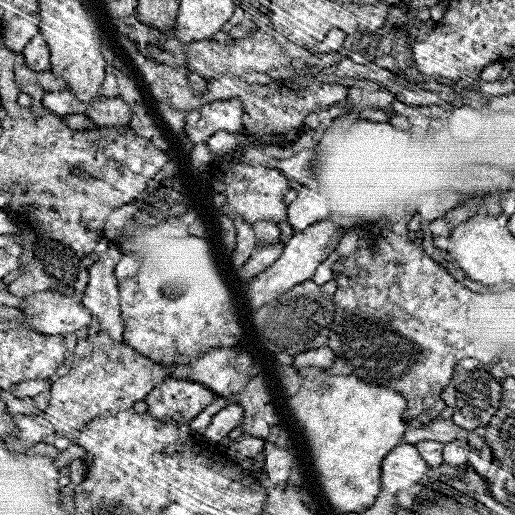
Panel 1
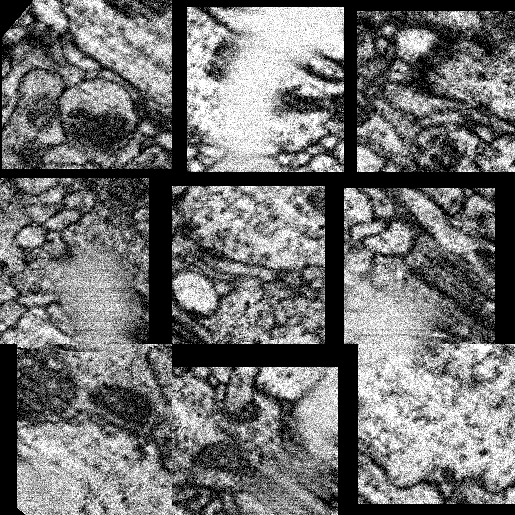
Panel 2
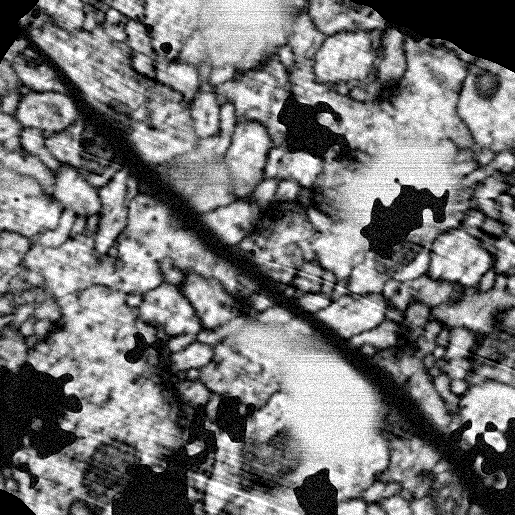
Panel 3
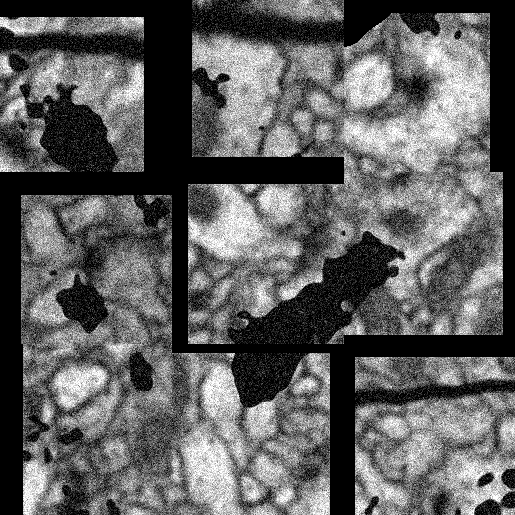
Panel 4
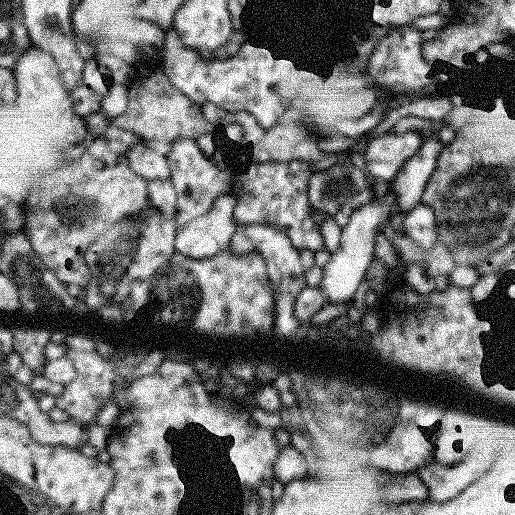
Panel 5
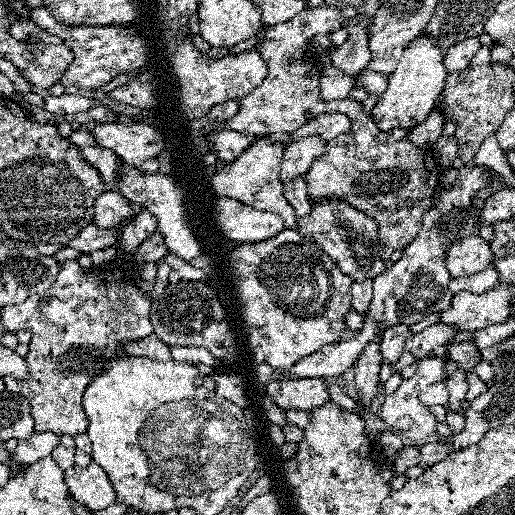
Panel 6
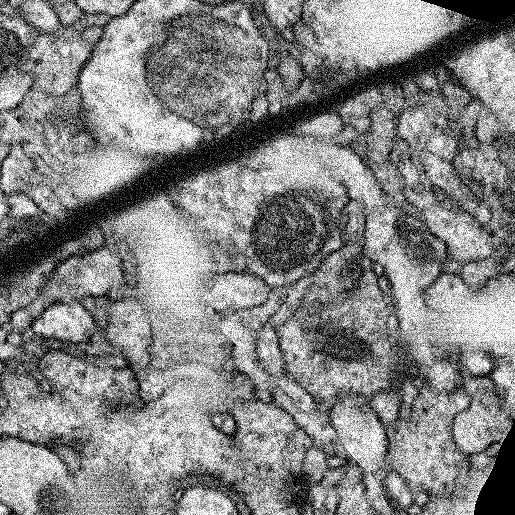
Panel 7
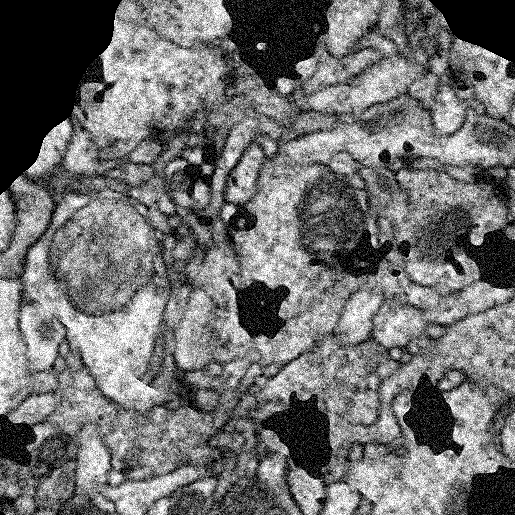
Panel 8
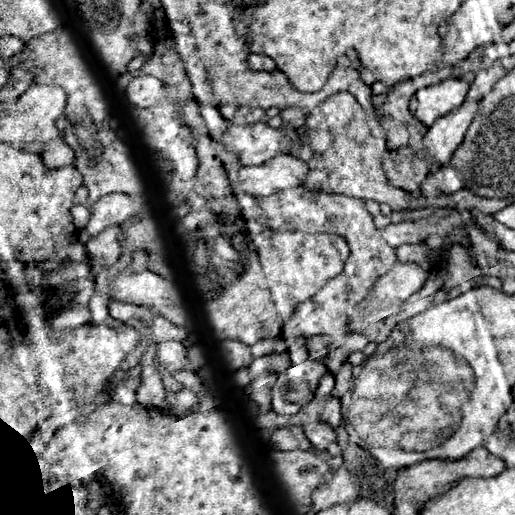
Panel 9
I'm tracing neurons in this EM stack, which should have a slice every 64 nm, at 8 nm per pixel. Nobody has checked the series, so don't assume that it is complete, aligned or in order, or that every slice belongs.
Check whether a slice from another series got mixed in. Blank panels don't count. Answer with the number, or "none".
2

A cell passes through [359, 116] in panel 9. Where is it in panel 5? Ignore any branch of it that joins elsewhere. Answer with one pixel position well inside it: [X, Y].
[275, 193]

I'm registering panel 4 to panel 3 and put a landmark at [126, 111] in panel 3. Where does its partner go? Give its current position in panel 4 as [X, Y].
[398, 213]

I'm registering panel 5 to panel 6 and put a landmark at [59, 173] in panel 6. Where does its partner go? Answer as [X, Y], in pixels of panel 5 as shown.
[455, 178]

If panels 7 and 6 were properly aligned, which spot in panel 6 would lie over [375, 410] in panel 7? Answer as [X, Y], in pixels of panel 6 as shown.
[418, 129]

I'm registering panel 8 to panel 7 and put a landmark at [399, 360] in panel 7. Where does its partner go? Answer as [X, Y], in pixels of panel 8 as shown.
[488, 181]

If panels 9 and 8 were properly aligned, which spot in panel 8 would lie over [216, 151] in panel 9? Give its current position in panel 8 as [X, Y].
[409, 298]

